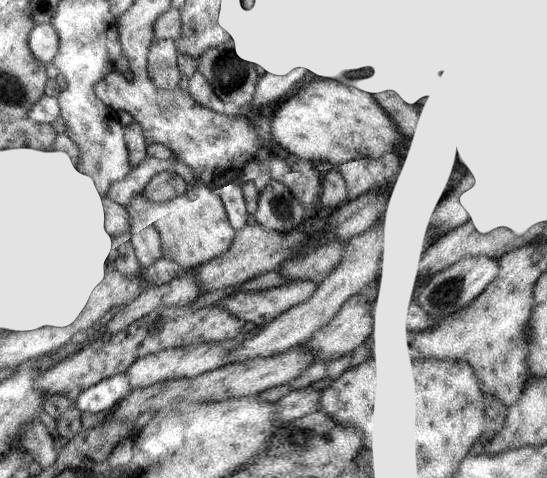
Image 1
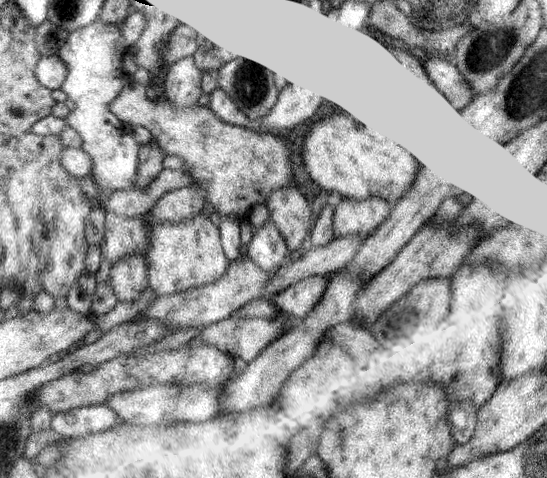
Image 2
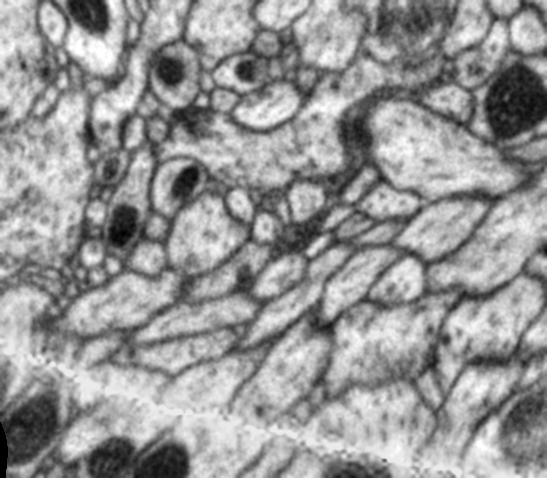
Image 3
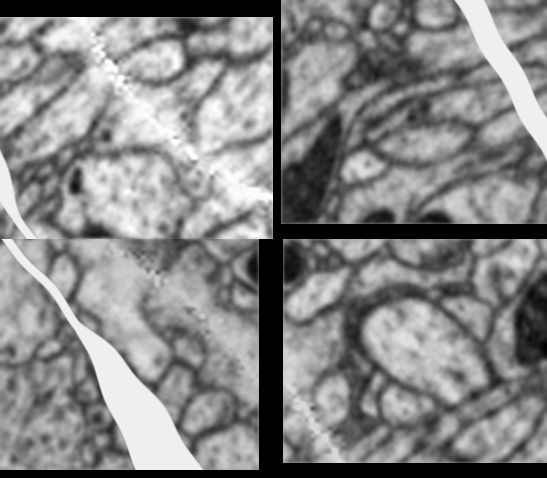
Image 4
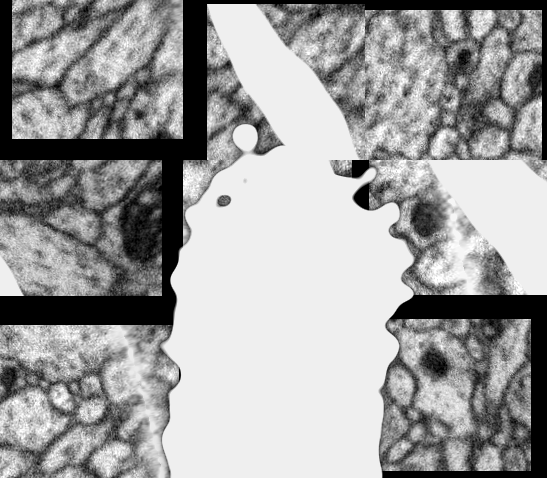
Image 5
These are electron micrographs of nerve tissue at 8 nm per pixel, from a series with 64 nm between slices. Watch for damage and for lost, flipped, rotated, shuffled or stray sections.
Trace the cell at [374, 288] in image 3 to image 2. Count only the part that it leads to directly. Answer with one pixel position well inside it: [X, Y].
[422, 307]

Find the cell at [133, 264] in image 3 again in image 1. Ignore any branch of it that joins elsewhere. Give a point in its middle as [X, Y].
[147, 244]

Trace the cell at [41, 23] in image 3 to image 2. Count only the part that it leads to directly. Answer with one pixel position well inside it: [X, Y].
[51, 72]

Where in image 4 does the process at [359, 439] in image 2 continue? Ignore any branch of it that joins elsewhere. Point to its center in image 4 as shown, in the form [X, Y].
[119, 209]

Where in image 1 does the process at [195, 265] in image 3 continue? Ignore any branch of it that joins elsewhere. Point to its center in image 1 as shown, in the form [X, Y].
[190, 230]

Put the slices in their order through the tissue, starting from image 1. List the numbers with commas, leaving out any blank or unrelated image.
1, 2, 4, 5, 3

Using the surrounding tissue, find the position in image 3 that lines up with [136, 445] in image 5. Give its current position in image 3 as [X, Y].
[316, 257]

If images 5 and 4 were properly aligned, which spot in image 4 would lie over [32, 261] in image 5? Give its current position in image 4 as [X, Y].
[426, 355]

